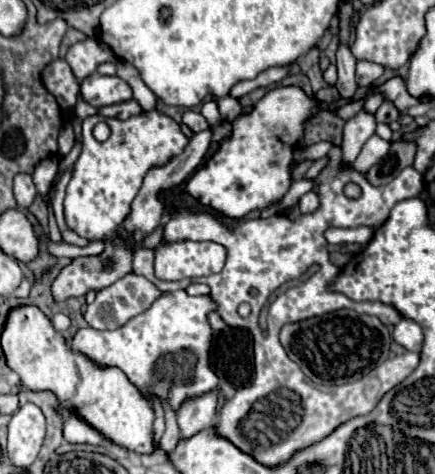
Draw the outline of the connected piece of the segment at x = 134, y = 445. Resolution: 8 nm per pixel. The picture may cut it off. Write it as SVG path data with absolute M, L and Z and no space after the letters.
M27 305L9 313L5 333L1 335L1 345L9 367L19 373L27 389L53 391L59 399L61 411L75 409L89 425L99 429L113 443L135 453L151 453L151 427L155 419L151 403L137 393L125 373L117 367L99 367L85 355L73 353L37 307Z

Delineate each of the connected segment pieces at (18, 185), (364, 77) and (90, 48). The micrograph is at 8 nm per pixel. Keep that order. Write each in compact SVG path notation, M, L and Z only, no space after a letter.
M17 173L15 181L13 181L13 193L15 193L15 201L21 209L27 209L33 203L33 199L37 197L37 189L35 189L29 173Z
M359 61L357 63L357 85L359 87L369 87L375 79L379 79L383 75L385 69L381 69L381 65L373 65L369 61Z
M89 37L85 41L71 45L65 59L71 65L71 69L79 81L89 77L91 73L95 73L99 63L115 61L113 53L109 53L109 47L101 45L101 41L97 41L95 37Z

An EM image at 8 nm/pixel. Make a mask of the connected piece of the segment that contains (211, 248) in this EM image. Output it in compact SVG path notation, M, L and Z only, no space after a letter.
M161 241L155 249L155 277L179 281L219 273L227 261L227 249L213 241Z

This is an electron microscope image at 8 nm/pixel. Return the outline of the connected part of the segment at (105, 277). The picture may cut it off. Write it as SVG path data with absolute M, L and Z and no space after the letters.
M107 241L105 243L105 251L101 255L91 255L91 257L77 257L73 259L71 265L67 265L61 275L55 279L55 283L51 285L51 291L55 295L57 301L61 299L67 299L67 297L79 297L79 295L85 295L89 293L91 289L93 291L101 291L105 289L107 285L115 283L117 279L121 279L123 275L131 273L129 265L131 265L131 259L133 259L133 253L135 251L129 251L123 247L123 241Z

